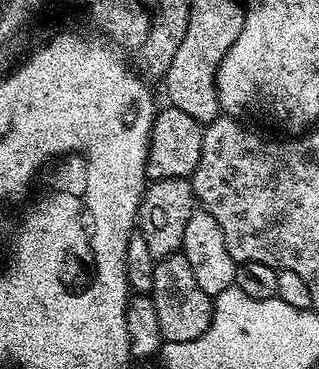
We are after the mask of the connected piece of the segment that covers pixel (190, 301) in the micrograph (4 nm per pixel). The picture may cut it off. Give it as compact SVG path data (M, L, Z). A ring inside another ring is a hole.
M179 251L161 258L155 264L152 275L152 291L148 294L156 307L156 319L160 319L160 331L166 341L188 343L200 339L212 323L214 302L211 297L196 283L196 274L188 259Z

